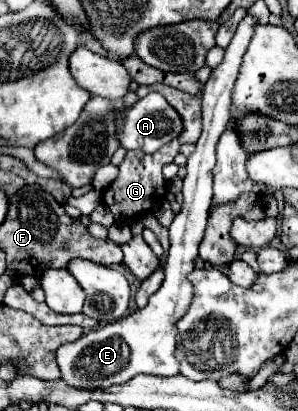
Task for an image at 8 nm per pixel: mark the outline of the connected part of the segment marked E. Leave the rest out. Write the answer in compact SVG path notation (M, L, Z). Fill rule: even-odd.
M247 16L237 26L237 32L231 40L231 44L225 48L223 62L213 70L211 78L203 86L203 132L197 142L195 152L187 160L187 172L183 178L183 210L175 216L173 224L169 226L169 242L171 248L167 252L165 262L165 280L161 288L149 298L147 306L119 318L103 328L89 330L79 340L65 344L57 350L57 364L61 368L61 378L75 388L95 390L95 388L107 388L113 384L121 384L131 380L137 374L151 374L151 376L177 376L179 374L179 360L175 358L177 328L175 324L179 318L187 312L187 306L191 304L191 290L187 276L195 268L193 262L197 258L199 242L203 240L203 232L209 218L209 206L213 198L213 178L211 170L215 166L215 144L219 136L223 134L227 120L231 116L231 90L235 84L235 78L239 74L241 58L247 50L247 44L253 36L255 18Z

